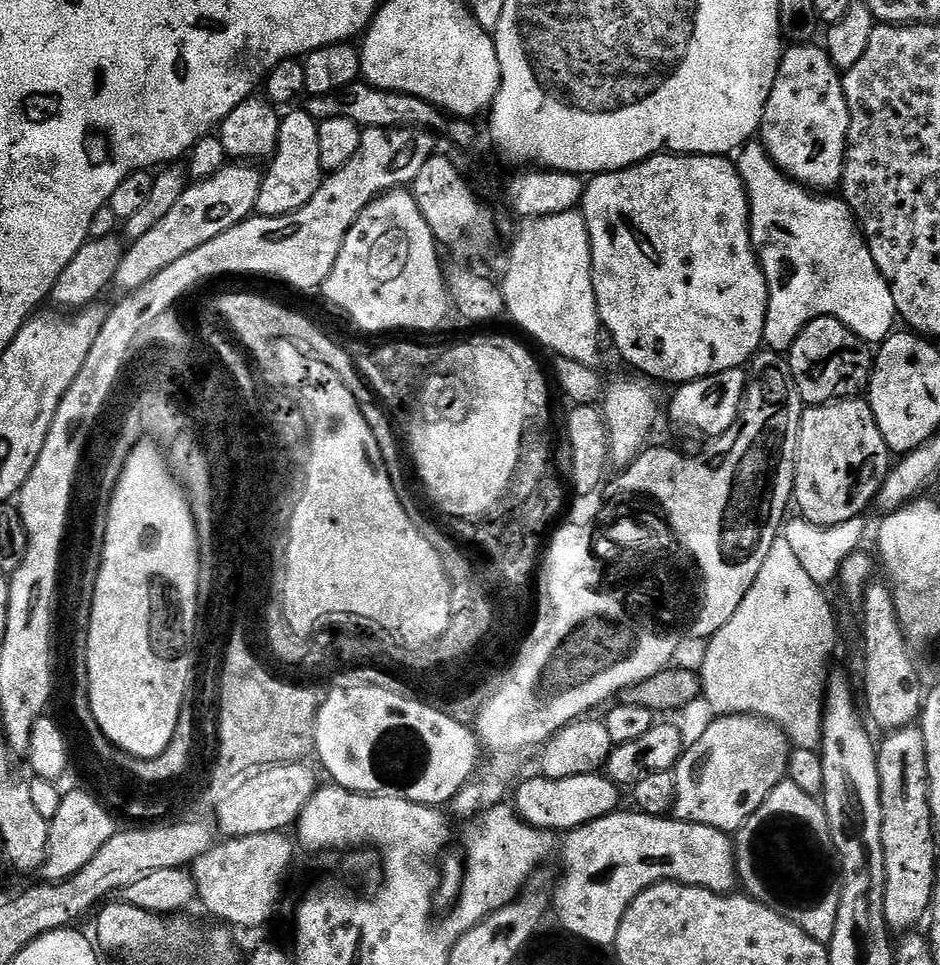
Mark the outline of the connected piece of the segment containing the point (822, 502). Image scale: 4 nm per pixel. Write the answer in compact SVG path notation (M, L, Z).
M849 398L832 400L828 404L813 404L805 407L800 423L798 454L796 455L796 490L794 504L800 507L799 515L814 522L819 528L838 526L850 518L860 516L868 503L880 495L880 487L890 471L890 453L882 430L878 430L876 419L867 399Z

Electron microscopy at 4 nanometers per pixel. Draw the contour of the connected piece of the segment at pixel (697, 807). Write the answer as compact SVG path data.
M716 716L706 734L694 745L685 747L683 756L676 763L675 819L691 824L716 828L719 832L735 834L739 828L767 800L779 783L788 775L788 759L793 745L788 735L774 722L761 716Z

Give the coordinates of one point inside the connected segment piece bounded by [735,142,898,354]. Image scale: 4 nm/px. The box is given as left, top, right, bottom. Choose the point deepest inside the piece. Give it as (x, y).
(816, 263)

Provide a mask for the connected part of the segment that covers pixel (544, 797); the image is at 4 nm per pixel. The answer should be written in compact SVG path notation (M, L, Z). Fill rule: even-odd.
M591 772L578 774L574 778L558 778L557 780L533 774L529 780L523 780L519 781L515 789L514 807L524 823L542 832L567 834L598 818L608 816L621 807L621 785L615 784L606 774Z

